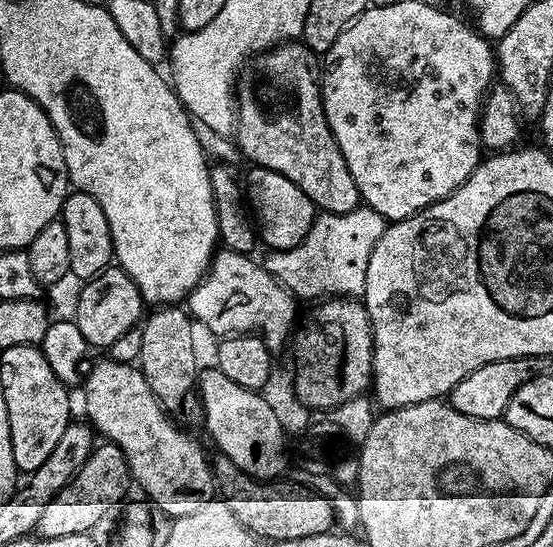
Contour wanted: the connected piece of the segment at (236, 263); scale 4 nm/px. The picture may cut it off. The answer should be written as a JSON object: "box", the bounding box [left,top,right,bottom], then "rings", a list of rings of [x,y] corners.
{"box":[188,249,296,352],"rings":[[[219,249],[210,259],[206,275],[188,295],[188,310],[199,327],[207,326],[217,336],[257,332],[271,352],[278,352],[285,342],[287,345],[288,332],[295,329],[296,299],[267,272],[261,261],[253,262],[252,259],[250,254]]]}

